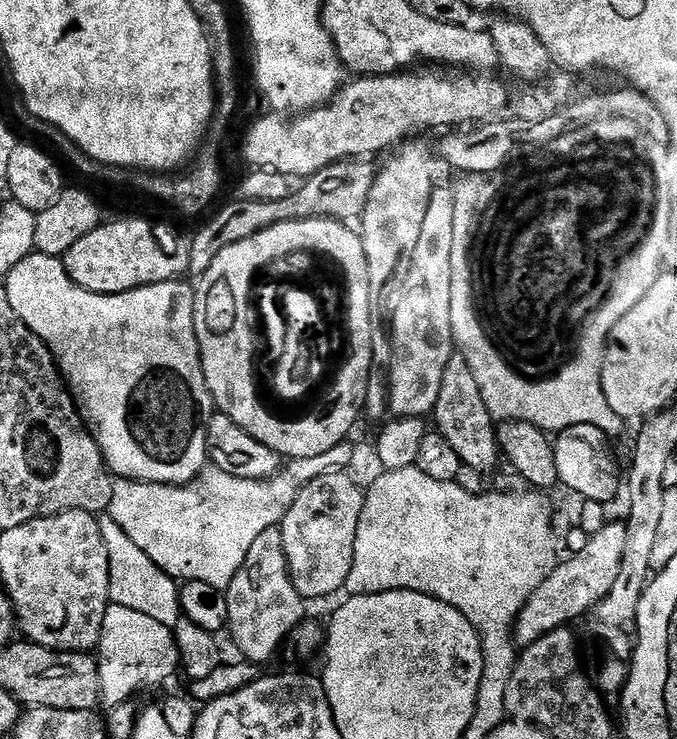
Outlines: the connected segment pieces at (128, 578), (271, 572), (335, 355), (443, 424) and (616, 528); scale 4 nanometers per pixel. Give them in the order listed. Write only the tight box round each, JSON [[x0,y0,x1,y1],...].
[[99,515,182,629],[226,527,306,665],[193,216,374,460],[434,354,502,470],[514,522,626,646]]

